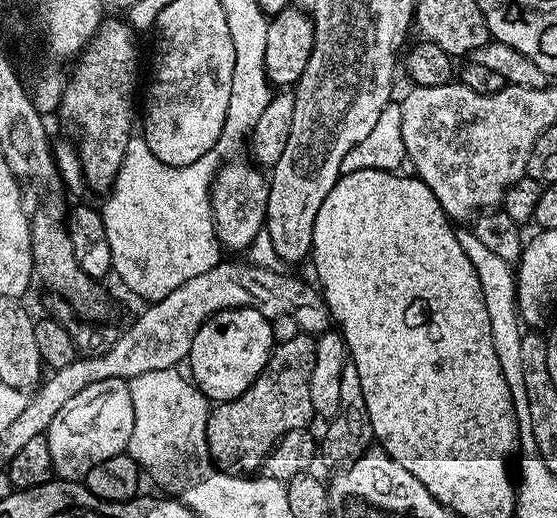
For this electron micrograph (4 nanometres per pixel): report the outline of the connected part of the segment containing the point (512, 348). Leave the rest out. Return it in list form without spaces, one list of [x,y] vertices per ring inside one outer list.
[[[474,230],[457,231],[457,242],[461,242],[461,250],[473,262],[473,270],[477,270],[477,282],[481,282],[481,294],[485,294],[485,310],[489,310],[489,326],[493,334],[493,346],[497,350],[497,362],[501,362],[501,370],[505,374],[505,382],[509,382],[509,394],[513,394],[513,410],[519,423],[519,444],[529,444],[529,450],[535,450],[533,438],[533,418],[529,414],[529,398],[525,398],[525,377],[521,374],[521,321],[519,309],[515,306],[515,274],[512,265],[505,262],[498,254],[493,254],[477,238]]]

